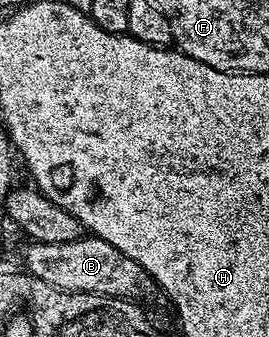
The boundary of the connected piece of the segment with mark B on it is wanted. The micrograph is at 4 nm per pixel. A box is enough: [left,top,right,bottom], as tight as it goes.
[23,236,165,303]

